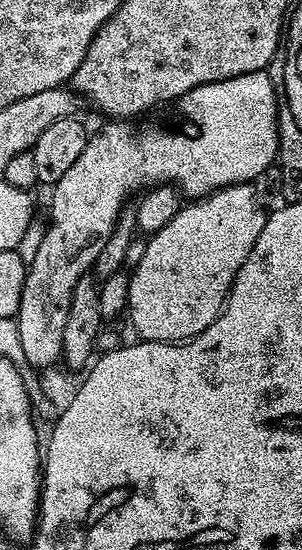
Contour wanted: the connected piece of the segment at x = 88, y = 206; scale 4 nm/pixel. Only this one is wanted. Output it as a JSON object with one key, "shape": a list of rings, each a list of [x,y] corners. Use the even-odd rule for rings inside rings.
{"shape":[[[258,70],[193,88],[177,102],[180,112],[187,117],[183,130],[166,130],[163,126],[131,126],[135,124],[127,120],[111,120],[106,123],[108,126],[101,127],[96,134],[94,131],[88,137],[85,152],[81,152],[81,156],[77,156],[77,160],[65,171],[65,176],[53,184],[52,190],[55,191],[51,194],[51,216],[47,230],[37,256],[28,265],[25,288],[21,292],[17,321],[22,351],[35,369],[43,372],[46,366],[62,359],[65,320],[69,320],[73,292],[94,267],[97,256],[101,256],[101,248],[105,248],[109,236],[115,231],[119,215],[128,205],[127,197],[134,190],[174,184],[188,199],[198,200],[226,186],[254,183],[254,178],[261,177],[271,165],[276,165],[281,98],[277,93],[276,79],[274,82],[269,75],[267,70]]]}

